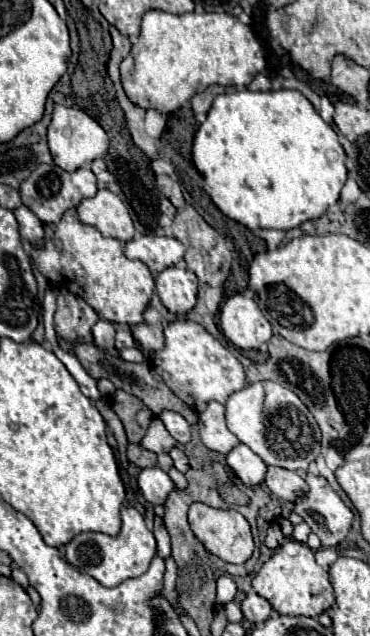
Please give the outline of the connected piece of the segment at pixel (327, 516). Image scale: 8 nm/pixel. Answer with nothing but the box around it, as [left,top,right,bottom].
[293,475,353,547]

